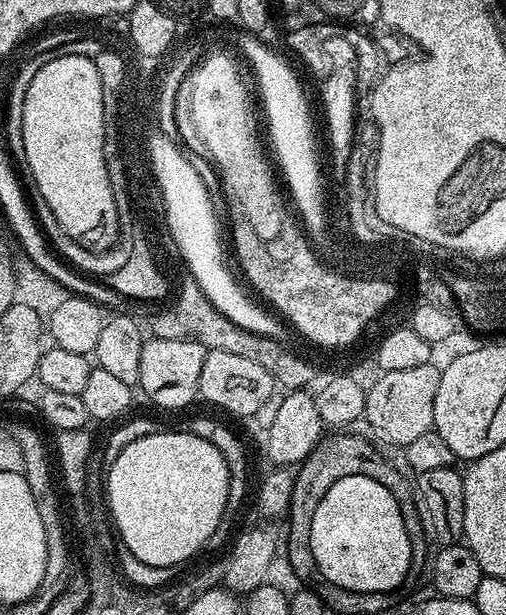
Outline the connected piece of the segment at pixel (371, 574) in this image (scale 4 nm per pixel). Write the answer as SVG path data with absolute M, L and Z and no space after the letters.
M364 476L342 478L326 491L311 523L310 547L328 583L348 591L395 593L412 567L410 539L394 494Z

